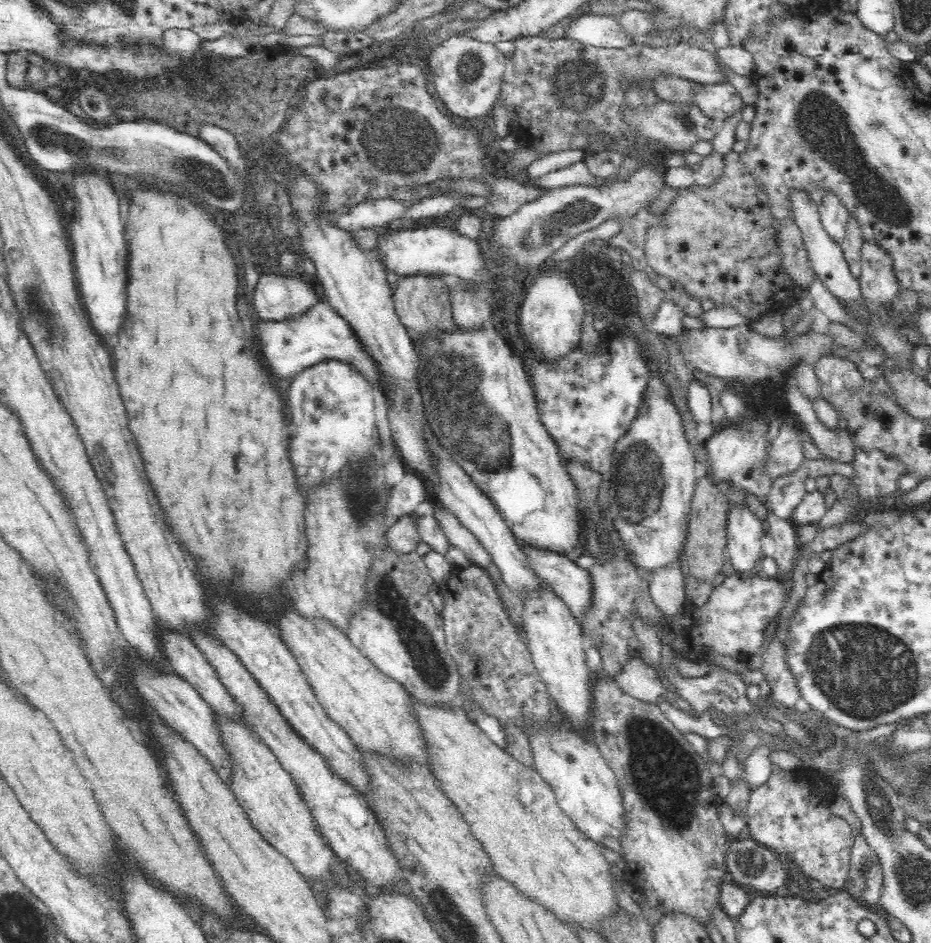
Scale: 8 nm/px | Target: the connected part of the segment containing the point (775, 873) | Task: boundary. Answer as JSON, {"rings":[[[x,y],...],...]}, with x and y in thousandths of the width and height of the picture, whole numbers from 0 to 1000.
{"rings":[[[801,885],[795,892],[784,892],[780,920],[787,933],[821,949],[843,943],[846,922],[842,912],[826,897]]]}

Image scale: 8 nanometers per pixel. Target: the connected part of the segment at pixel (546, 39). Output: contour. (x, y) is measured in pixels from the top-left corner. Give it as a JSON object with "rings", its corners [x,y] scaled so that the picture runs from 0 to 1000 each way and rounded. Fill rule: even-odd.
{"rings":[[[582,33],[574,38],[567,36],[564,36],[563,38],[560,37],[552,41],[552,47],[553,54],[550,58],[545,60],[542,66],[542,75],[540,78],[541,83],[538,93],[539,100],[537,100],[537,102],[539,102],[542,112],[547,118],[550,140],[554,140],[561,148],[564,148],[566,155],[580,157],[580,159],[582,158],[585,163],[591,162],[592,160],[602,159],[602,157],[611,157],[611,154],[623,155],[628,151],[629,142],[640,141],[641,138],[644,138],[644,141],[666,141],[666,143],[675,143],[677,147],[684,146],[683,143],[676,140],[667,124],[667,110],[671,107],[671,102],[669,101],[670,95],[668,94],[668,87],[670,87],[670,83],[686,83],[692,87],[698,88],[698,83],[700,83],[702,78],[709,78],[709,76],[721,76],[722,78],[727,78],[735,84],[747,85],[747,87],[755,87],[756,89],[778,89],[783,87],[783,81],[781,80],[782,72],[774,66],[771,67],[772,63],[769,63],[770,59],[760,53],[753,52],[752,50],[745,48],[745,46],[743,46],[740,41],[737,41],[727,48],[718,48],[716,50],[709,50],[706,52],[700,52],[700,50],[696,50],[696,48],[679,48],[671,52],[648,52],[628,48],[622,42],[610,38],[610,36],[604,40],[595,40],[589,36],[589,33]],[[629,128],[634,129],[628,142],[617,142],[617,144],[612,143],[619,131],[623,130],[626,133]]]}

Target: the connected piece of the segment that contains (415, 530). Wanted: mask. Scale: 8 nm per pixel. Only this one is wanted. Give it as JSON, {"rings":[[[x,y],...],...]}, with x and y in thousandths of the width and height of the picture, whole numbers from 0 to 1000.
{"rings":[[[434,543],[426,549],[421,550],[412,568],[422,576],[425,583],[443,585],[451,577],[450,549],[445,543]]]}

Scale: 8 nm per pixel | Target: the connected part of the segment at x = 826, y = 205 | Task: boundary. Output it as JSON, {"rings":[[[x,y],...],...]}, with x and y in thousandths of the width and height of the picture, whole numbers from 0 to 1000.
{"rings":[[[889,197],[886,203],[884,216],[880,220],[880,232],[887,246],[903,258],[914,226],[896,200]]]}

